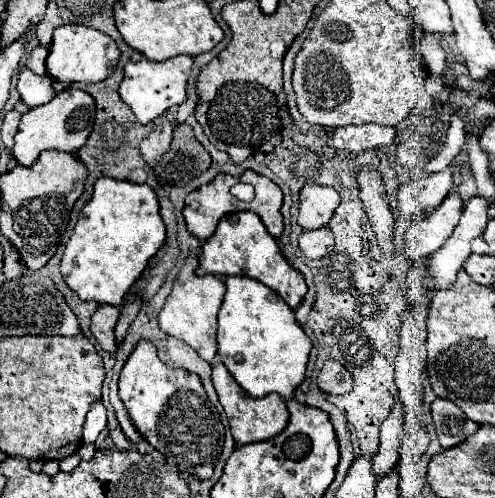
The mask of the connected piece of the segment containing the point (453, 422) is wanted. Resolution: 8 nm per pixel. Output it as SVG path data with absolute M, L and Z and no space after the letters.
M437 398L431 404L431 416L435 422L437 438L439 438L443 448L455 448L457 444L465 442L467 436L471 436L479 430L479 426L473 420L469 420L461 412L461 408L457 408L449 400Z

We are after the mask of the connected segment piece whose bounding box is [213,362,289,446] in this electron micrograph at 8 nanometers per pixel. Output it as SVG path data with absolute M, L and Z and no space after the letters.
M217 362L213 366L213 386L217 390L219 402L225 408L225 414L229 418L229 426L231 426L231 434L235 438L237 444L251 444L251 442L263 442L269 440L273 436L277 436L279 432L285 430L287 422L289 422L289 410L287 404L281 396L277 394L269 394L263 398L251 398L231 376L231 372L225 368L225 364Z

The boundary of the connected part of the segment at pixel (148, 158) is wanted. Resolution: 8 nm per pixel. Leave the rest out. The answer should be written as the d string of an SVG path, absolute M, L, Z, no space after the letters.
M161 116L161 124L157 124L155 132L141 142L141 156L151 170L159 164L163 154L171 148L171 138L173 138L173 126L165 116Z

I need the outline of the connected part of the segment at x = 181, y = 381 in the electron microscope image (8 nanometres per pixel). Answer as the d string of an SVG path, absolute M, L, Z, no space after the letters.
M141 340L121 370L119 398L139 434L165 456L175 472L201 480L213 476L213 468L223 452L223 424L197 374L165 366L155 346Z

